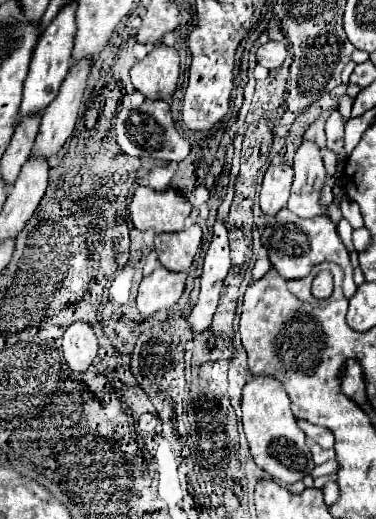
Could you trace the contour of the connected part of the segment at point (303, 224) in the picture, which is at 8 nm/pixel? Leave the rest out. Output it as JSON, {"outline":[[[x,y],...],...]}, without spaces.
{"outline":[[[282,208],[276,216],[270,218],[266,228],[262,230],[262,246],[268,250],[268,258],[272,268],[286,280],[300,280],[310,274],[312,266],[330,260],[336,262],[344,270],[344,296],[350,298],[356,292],[356,284],[352,278],[352,264],[348,258],[348,250],[344,248],[336,226],[326,220],[326,216],[318,218],[298,218],[288,208]]]}

